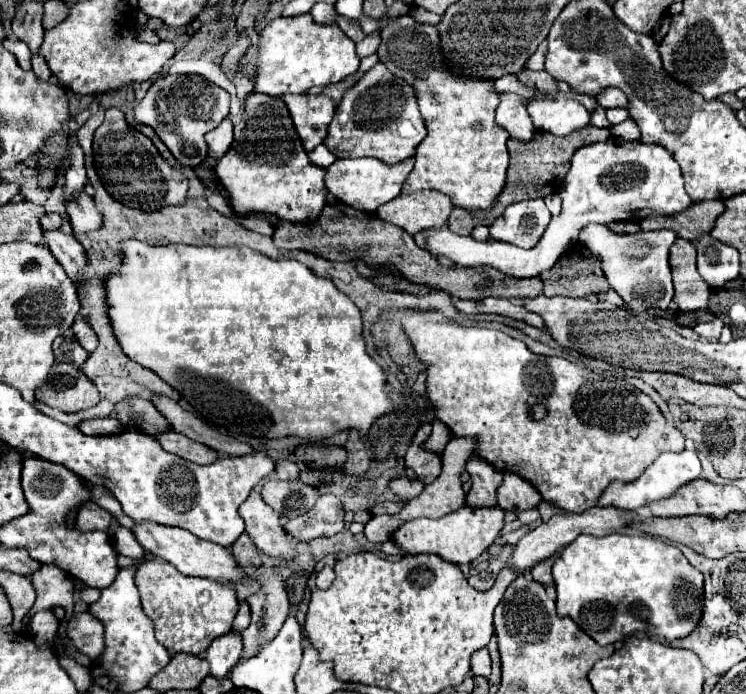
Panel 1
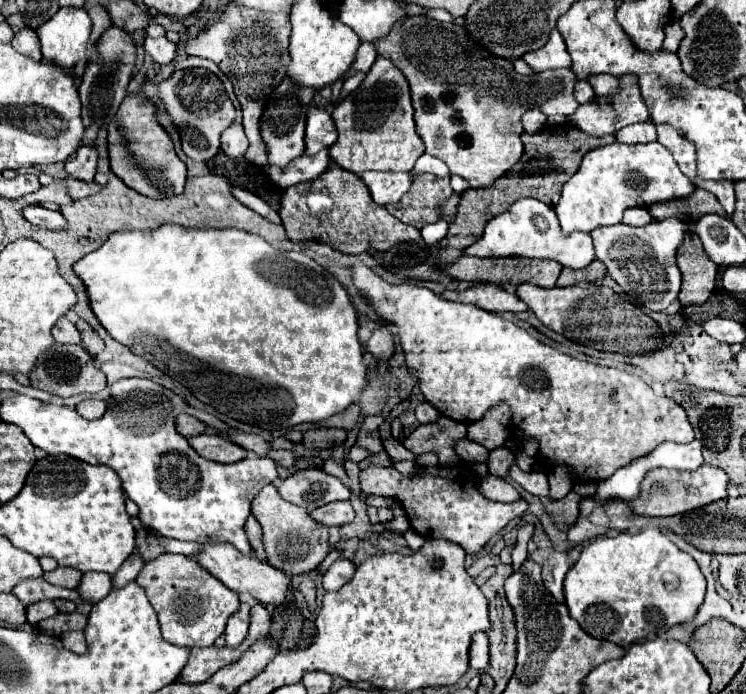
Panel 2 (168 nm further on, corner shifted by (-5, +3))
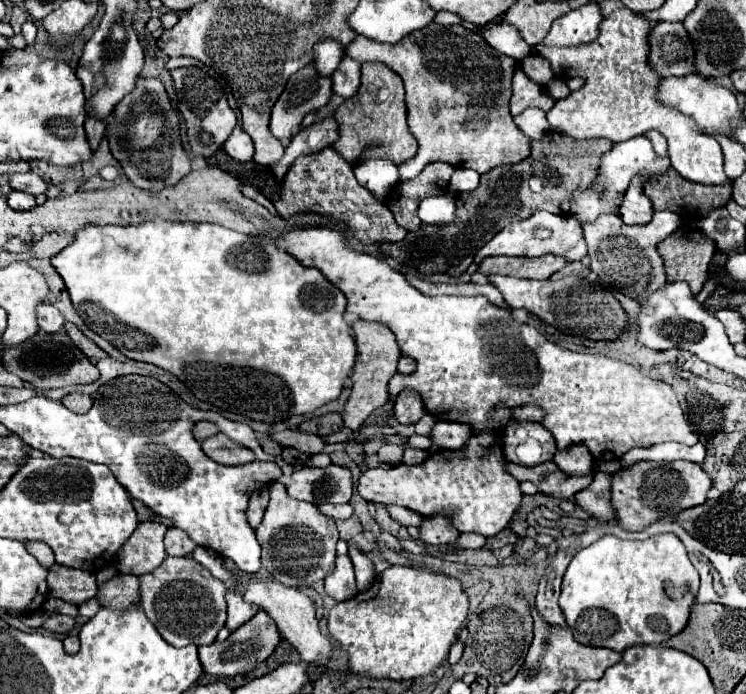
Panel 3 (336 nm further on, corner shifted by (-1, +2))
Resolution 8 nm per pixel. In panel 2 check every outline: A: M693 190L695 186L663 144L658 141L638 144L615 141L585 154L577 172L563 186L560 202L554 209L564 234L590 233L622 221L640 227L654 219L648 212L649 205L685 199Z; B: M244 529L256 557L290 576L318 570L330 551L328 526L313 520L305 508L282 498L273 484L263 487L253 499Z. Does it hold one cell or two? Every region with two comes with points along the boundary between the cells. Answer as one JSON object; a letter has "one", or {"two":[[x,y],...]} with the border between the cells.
{"A":{"two":[[647,208],[639,206],[629,207],[623,213],[622,220]]},"B":{"two":[[251,513],[261,527],[261,542],[266,560]]}}

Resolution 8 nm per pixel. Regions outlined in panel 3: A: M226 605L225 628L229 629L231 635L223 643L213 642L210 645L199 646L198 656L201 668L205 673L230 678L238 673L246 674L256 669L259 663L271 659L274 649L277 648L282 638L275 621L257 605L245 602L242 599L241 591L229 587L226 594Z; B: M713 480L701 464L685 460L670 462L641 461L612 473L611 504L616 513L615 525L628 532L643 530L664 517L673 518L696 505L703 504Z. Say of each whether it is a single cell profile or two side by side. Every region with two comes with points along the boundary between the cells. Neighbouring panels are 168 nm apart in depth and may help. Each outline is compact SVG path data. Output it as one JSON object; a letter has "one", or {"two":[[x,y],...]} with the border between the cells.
{"A":{"two":[[260,610],[245,622],[231,632]]},"B":"one"}

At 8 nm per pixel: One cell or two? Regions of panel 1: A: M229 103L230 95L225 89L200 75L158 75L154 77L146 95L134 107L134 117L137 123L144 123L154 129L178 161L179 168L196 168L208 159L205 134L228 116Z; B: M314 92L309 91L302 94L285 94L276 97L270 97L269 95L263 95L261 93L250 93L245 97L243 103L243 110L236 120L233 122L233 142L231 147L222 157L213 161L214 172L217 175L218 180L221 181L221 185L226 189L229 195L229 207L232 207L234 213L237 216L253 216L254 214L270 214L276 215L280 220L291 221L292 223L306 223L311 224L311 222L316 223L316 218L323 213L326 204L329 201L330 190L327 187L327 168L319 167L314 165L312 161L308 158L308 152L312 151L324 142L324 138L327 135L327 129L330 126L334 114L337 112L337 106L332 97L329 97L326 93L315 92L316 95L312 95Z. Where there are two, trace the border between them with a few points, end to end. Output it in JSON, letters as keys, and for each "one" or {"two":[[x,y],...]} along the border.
{"A":"one","B":{"two":[[279,96],[287,108],[287,113],[293,123],[293,127],[303,148],[307,152]]}}

